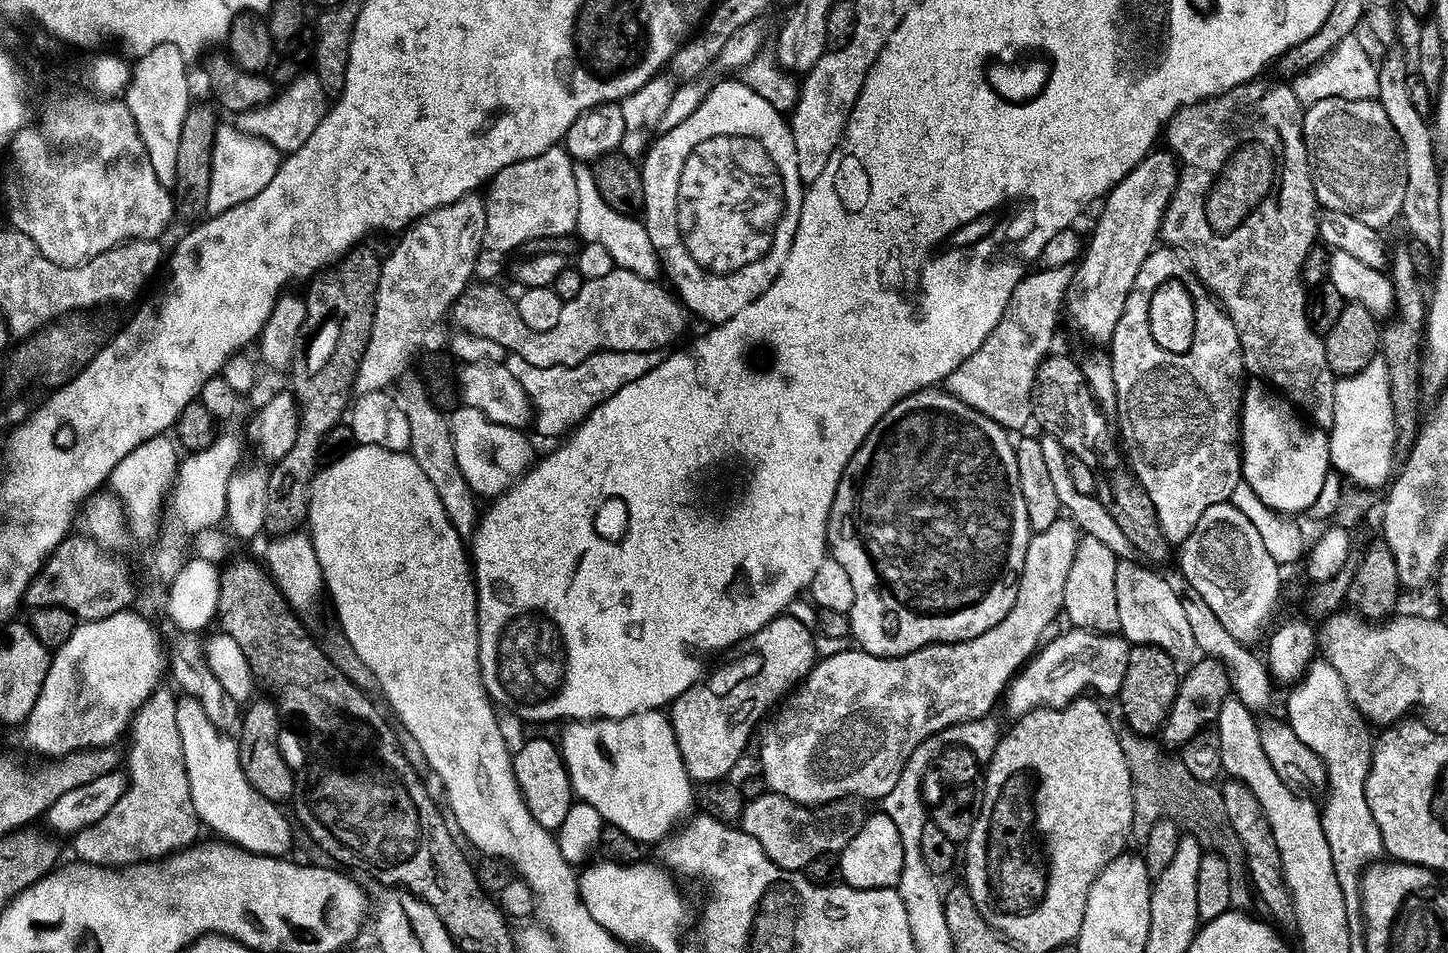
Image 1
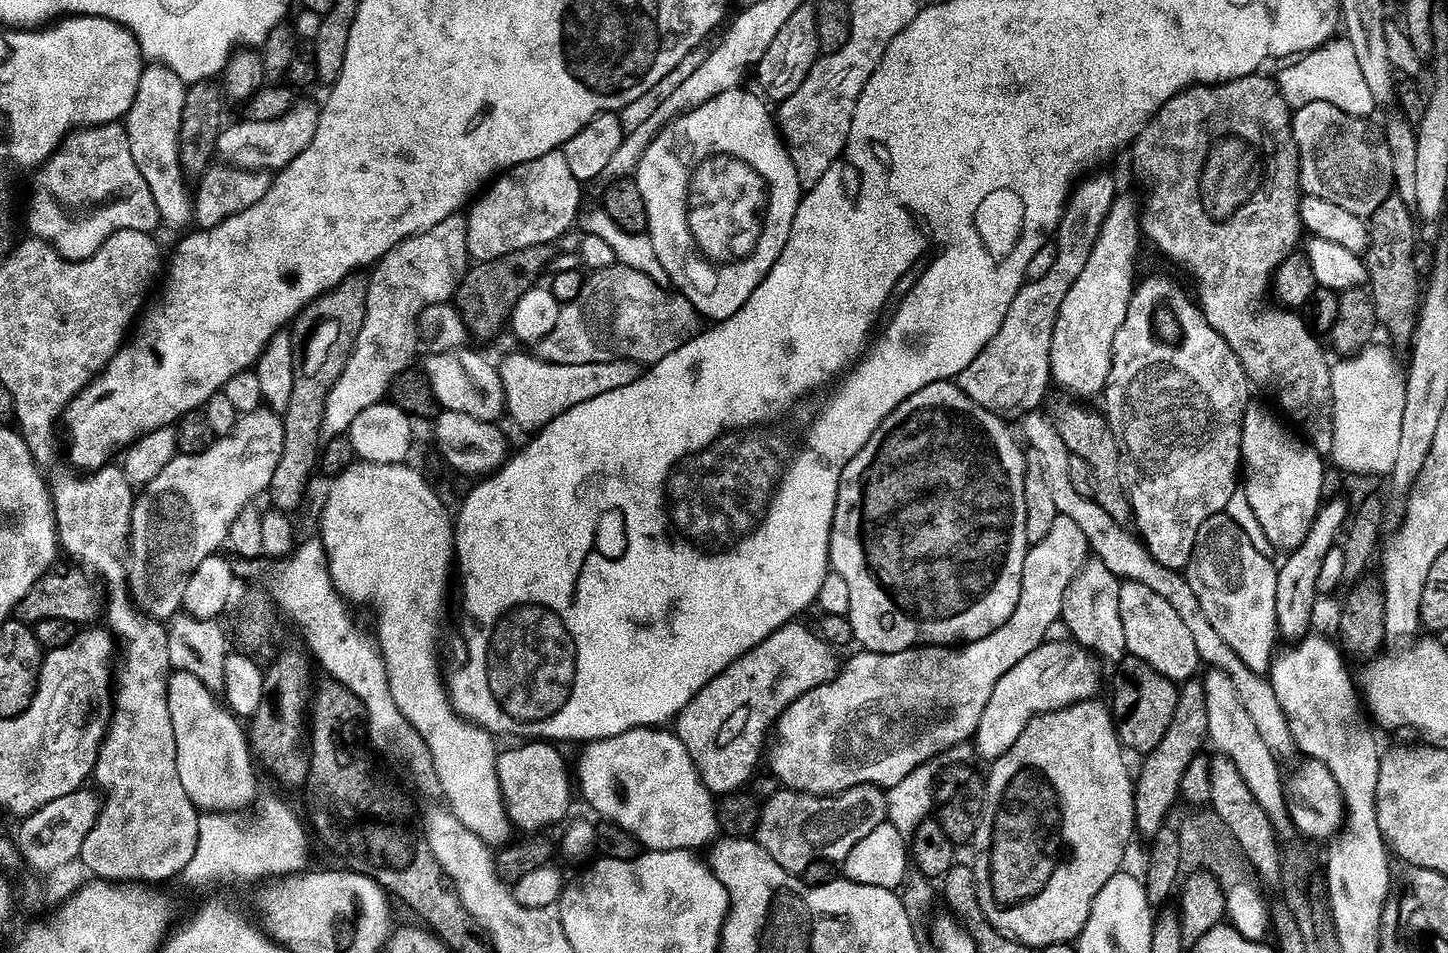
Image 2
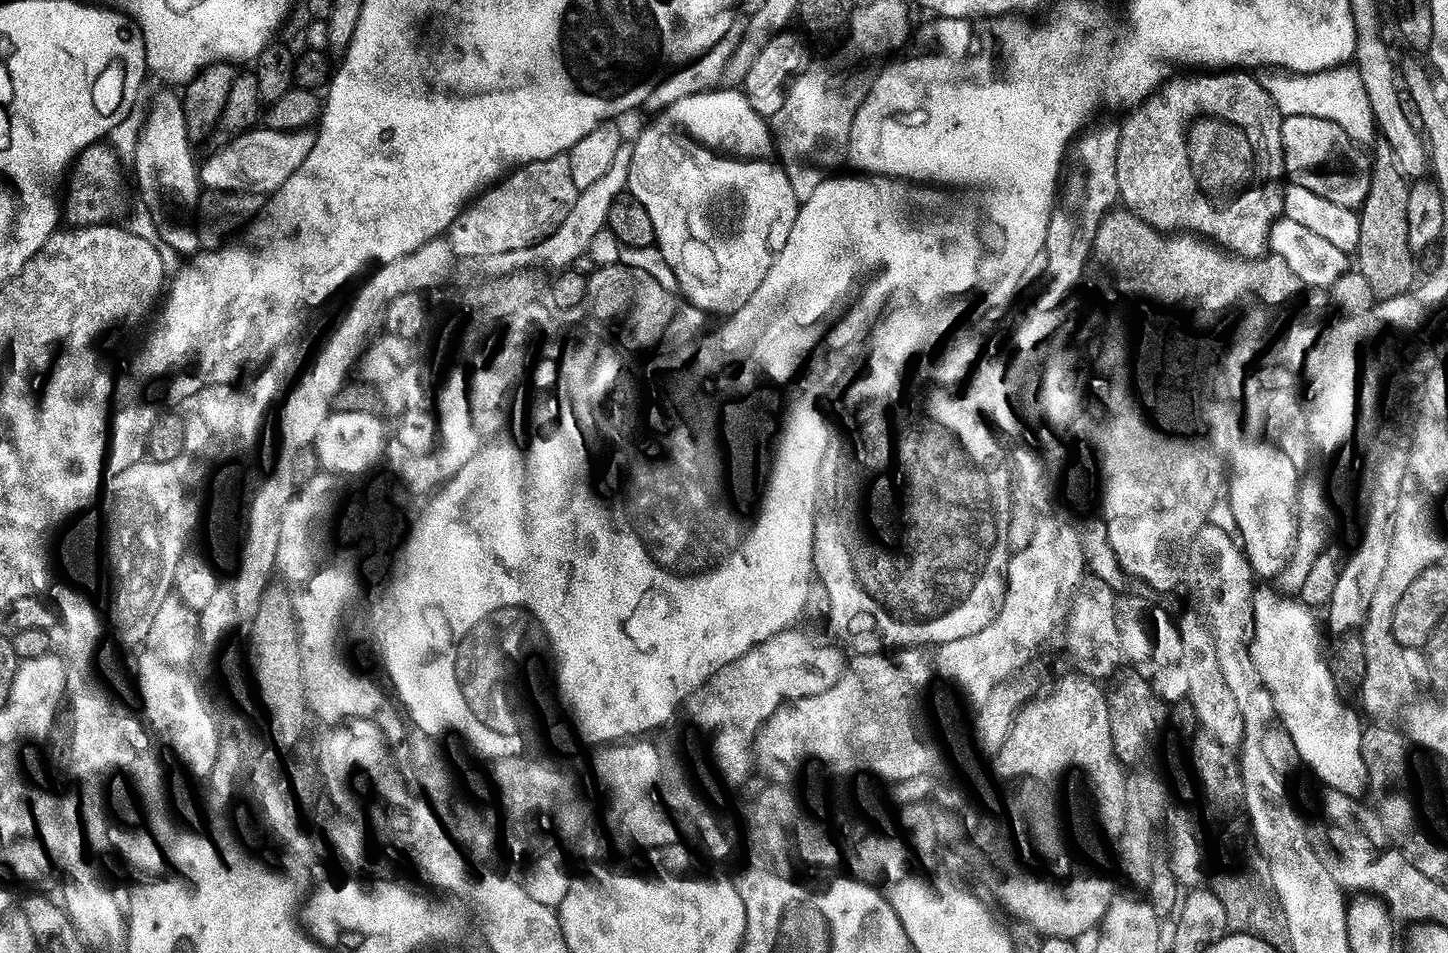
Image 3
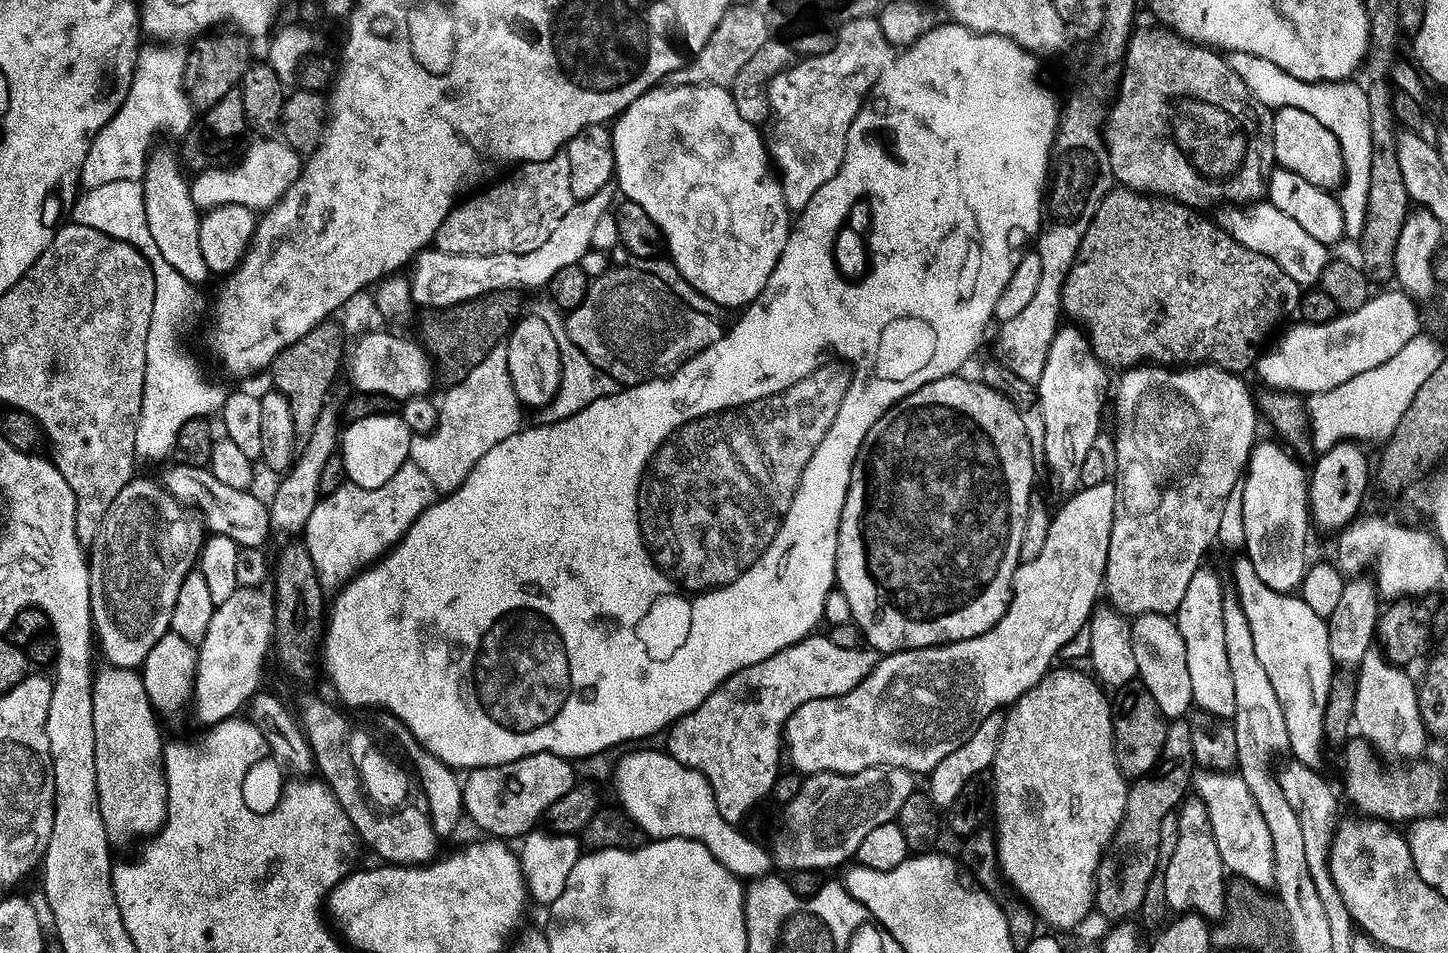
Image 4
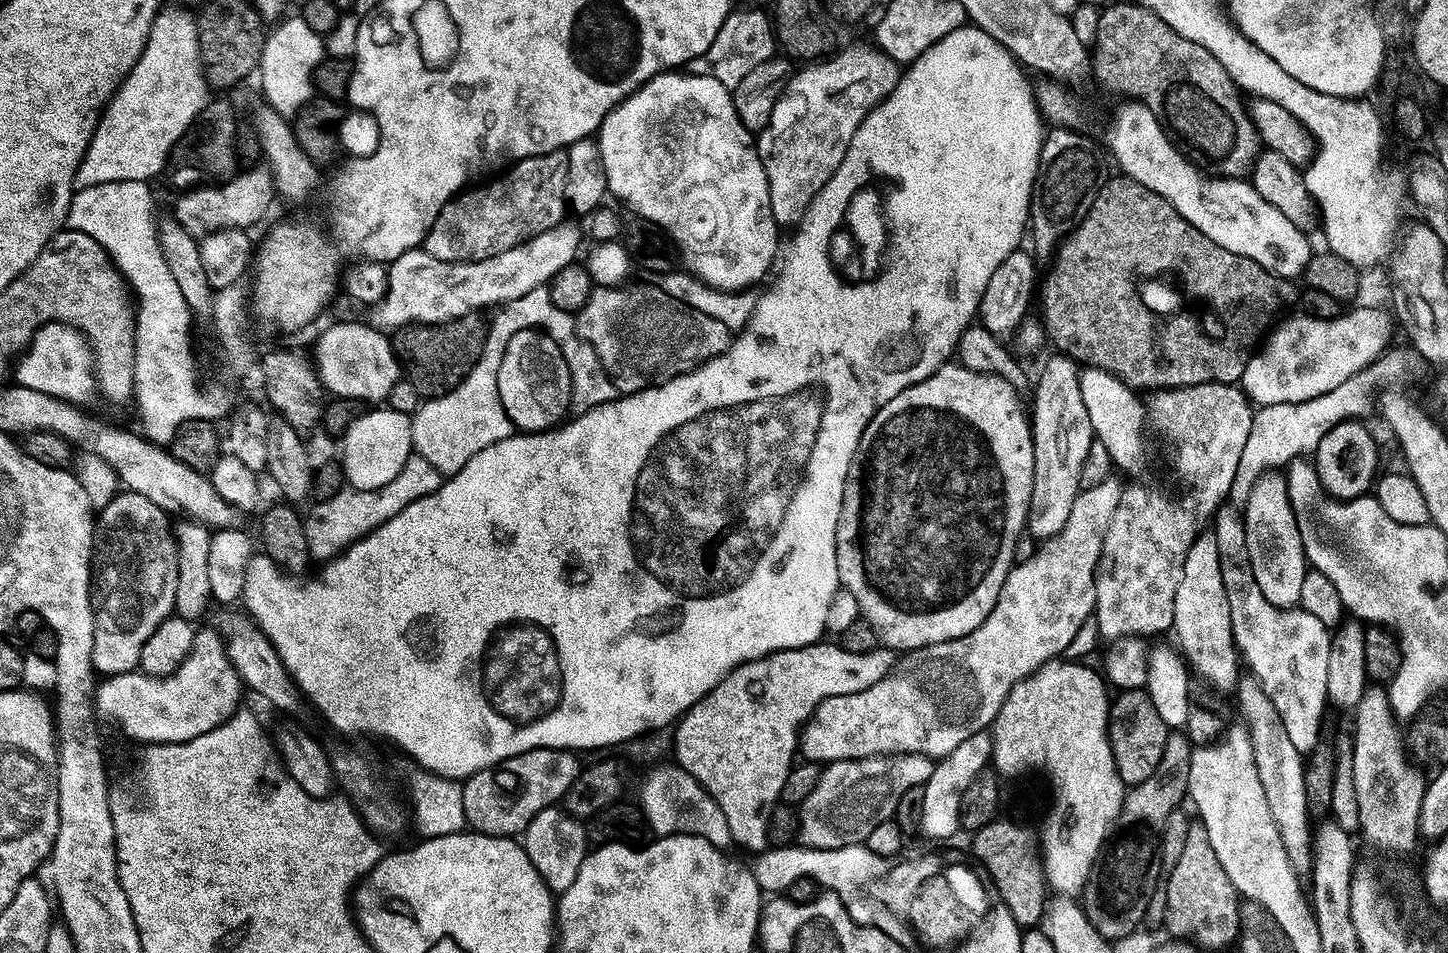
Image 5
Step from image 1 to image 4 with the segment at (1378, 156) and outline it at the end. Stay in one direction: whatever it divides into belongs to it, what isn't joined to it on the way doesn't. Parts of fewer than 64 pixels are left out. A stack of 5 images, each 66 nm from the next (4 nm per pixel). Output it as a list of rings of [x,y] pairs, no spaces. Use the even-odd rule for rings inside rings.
[[[1294,106],[1277,108],[1272,112],[1272,145],[1274,161],[1279,167],[1302,174],[1306,182],[1329,190],[1339,189],[1344,179],[1344,159],[1340,149],[1342,140],[1333,129],[1322,126],[1318,118],[1310,118],[1306,110]]]

